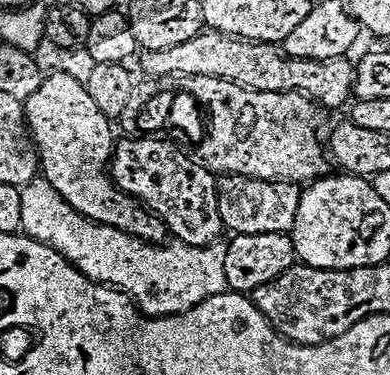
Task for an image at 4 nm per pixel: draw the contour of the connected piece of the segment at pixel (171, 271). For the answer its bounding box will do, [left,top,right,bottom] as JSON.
[19,178,228,316]

